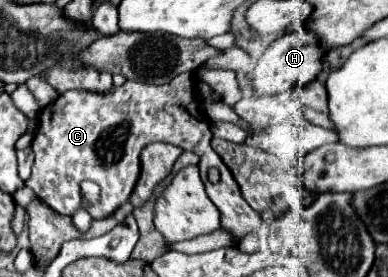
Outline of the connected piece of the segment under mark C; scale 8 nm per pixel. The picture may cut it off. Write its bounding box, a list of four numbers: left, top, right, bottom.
[24,74,260,246]

